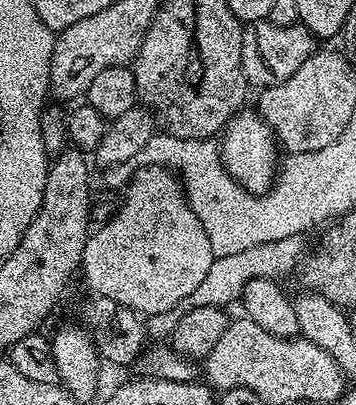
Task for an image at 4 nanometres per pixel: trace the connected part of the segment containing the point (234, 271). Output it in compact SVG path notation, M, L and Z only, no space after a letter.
M297 234L296 236L284 237L281 240L272 240L263 244L256 244L255 247L248 248L247 251L236 252L235 255L222 256L215 258L212 267L208 270L204 280L200 282L199 287L195 289L189 296L184 296L179 303L174 304L171 309L166 310L166 312L154 313L147 317L145 321L147 337L154 341L155 343L163 343L167 341L174 333L175 326L192 312L195 308L204 307L229 307L228 304L234 302L237 303L241 297L244 290L244 285L248 284L248 281L252 279L262 279L262 278L272 278L275 280L284 278L284 275L290 273L292 270L297 271L299 267L303 265L304 259L308 254L308 246L306 250L307 239L303 235Z

